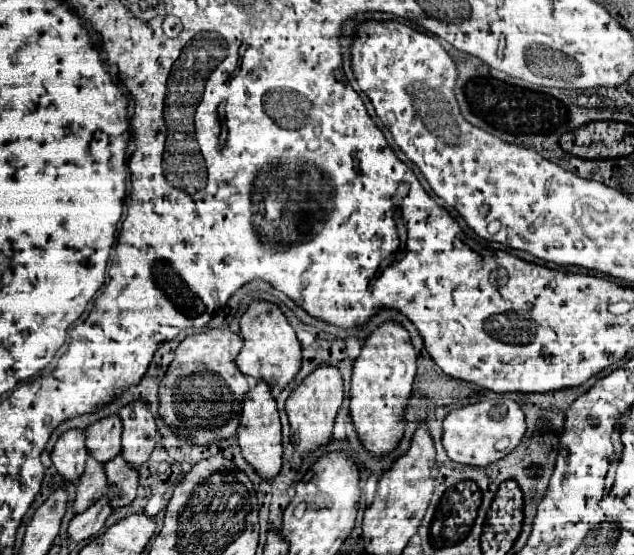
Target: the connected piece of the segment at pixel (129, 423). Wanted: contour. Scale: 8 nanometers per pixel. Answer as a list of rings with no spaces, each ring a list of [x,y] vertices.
[[[135,400],[125,404],[119,410],[119,416],[123,420],[123,436],[121,436],[121,454],[125,462],[129,462],[133,468],[139,468],[149,460],[149,454],[155,448],[155,434],[157,424],[153,418],[153,412],[149,408],[149,402]]]

